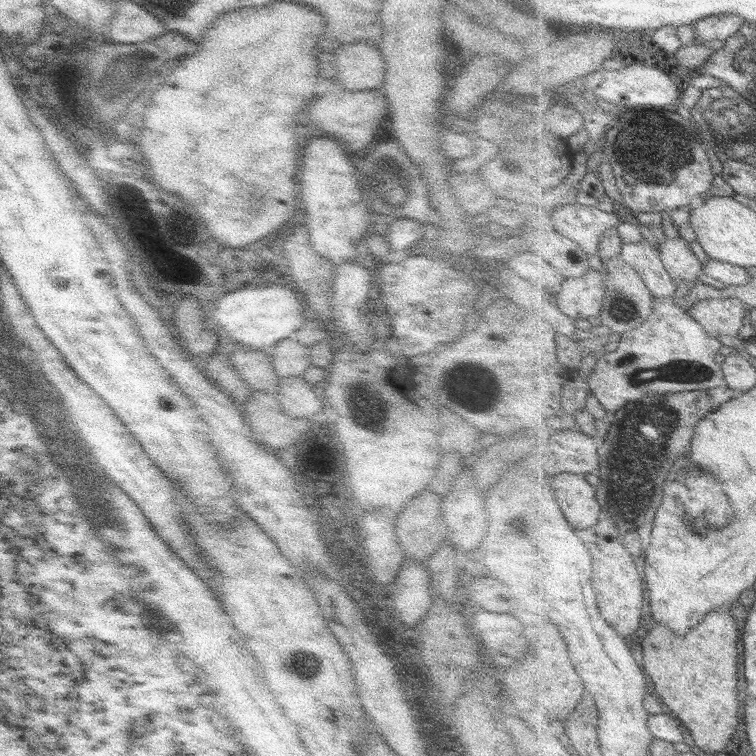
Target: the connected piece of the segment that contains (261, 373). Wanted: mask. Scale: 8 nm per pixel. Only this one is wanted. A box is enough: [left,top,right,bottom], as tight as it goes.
[232,346,278,394]

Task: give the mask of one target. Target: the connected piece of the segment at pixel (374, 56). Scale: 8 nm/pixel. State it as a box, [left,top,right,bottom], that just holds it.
[336,40,386,90]

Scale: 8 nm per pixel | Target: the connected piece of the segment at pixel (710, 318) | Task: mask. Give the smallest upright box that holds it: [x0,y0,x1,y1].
[688,298,750,339]

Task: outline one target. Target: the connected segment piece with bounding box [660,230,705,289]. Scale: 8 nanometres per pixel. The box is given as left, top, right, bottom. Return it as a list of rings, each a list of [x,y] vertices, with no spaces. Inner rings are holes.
[[[671,231],[661,244],[660,254],[677,283],[684,282],[690,289],[704,273],[705,263],[700,261],[692,250],[691,242],[675,231]]]

